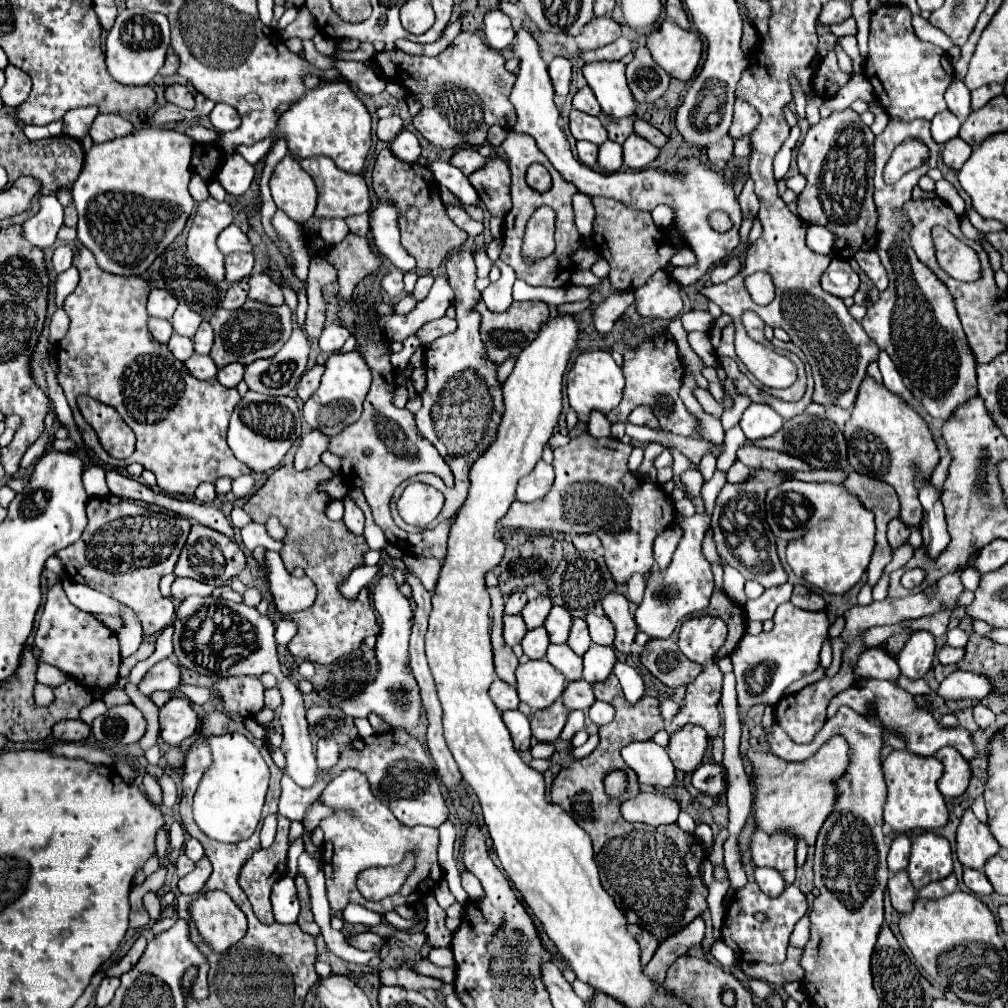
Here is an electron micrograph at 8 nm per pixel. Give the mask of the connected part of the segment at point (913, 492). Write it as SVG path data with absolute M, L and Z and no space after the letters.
M867 376L859 388L851 418L843 426L843 434L849 446L849 464L853 470L891 484L901 502L899 520L907 526L921 526L923 508L917 498L919 492L915 480L917 476L931 478L935 466L939 464L939 450L925 420L899 400L899 396L891 394L883 384L877 384Z

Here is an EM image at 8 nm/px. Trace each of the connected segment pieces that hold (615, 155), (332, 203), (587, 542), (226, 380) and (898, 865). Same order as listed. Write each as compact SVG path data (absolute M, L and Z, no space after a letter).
M607 140L605 144L599 146L599 168L603 172L617 172L623 168L623 152L621 146Z
M311 156L311 158L301 158L301 160L297 158L297 162L315 180L315 186L317 186L317 210L315 210L315 216L307 224L303 224L305 230L317 232L321 216L347 218L347 216L353 216L353 214L369 212L371 200L369 200L369 190L367 190L363 176L347 174L347 172L339 170L327 156Z
M577 534L573 538L573 544L581 552L583 550L597 550L597 548L601 548L601 540L595 534Z
M227 364L225 368L219 370L217 380L227 388L237 386L243 380L243 364Z
M905 834L897 836L893 840L889 856L887 856L887 864L889 864L889 870L893 874L907 868L907 864L909 864L909 850L911 850L911 840Z

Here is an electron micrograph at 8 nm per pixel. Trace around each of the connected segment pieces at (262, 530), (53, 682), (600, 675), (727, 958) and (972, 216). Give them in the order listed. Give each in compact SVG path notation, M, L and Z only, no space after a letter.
M255 522L241 528L241 540L249 552L253 552L257 546L265 546L267 550L280 552L283 546L281 541L273 540L267 534L267 528L263 524L255 524Z
M39 662L39 668L37 668L37 682L39 684L57 688L57 686L61 686L67 680L69 680L69 674L65 674L63 670L57 670L55 666L49 666L49 664Z
M593 644L583 656L583 664L585 664L583 676L589 684L603 682L615 666L615 652L613 648L603 648L603 646Z
M718 939L712 944L710 953L722 965L732 966L736 962L735 952L722 939Z
M975 210L969 212L969 220L971 220L971 224L973 224L979 232L983 232L983 234L987 234L987 232L1001 232L1001 230L1007 230L1005 224L995 222L995 220L985 220L985 218L981 218Z

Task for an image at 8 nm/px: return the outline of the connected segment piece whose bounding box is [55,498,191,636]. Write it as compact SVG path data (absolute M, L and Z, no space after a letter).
M91 498L87 502L87 518L87 528L95 532L83 530L75 544L55 554L65 564L67 578L87 584L131 608L145 636L165 630L175 616L175 604L173 598L159 592L159 580L173 572L191 528L189 520L169 516L167 512L153 510L133 500L111 504L107 498Z

